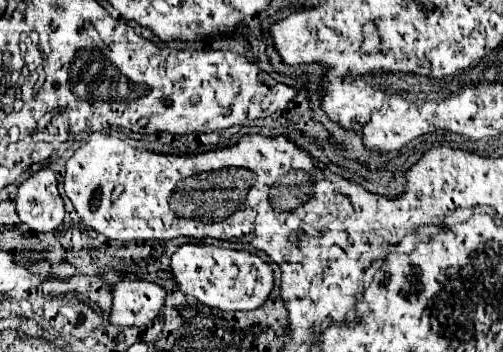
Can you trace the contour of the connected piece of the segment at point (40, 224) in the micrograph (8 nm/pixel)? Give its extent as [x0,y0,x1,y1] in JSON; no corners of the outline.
[16,170,64,232]

